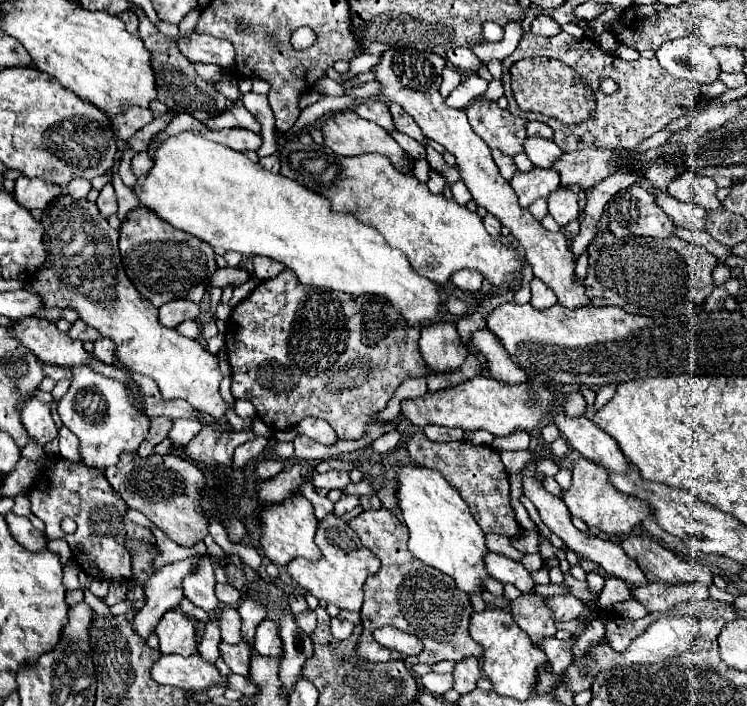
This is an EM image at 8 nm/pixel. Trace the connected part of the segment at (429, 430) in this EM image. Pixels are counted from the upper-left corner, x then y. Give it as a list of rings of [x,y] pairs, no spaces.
[[[425,426],[425,436],[433,442],[451,442],[451,440],[463,440],[461,428],[443,428],[443,426]]]

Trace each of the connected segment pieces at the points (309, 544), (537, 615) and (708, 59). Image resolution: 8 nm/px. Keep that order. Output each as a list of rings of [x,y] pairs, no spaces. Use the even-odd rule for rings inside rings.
[[[299,492],[285,498],[279,504],[263,504],[261,510],[257,510],[257,518],[261,524],[261,538],[259,538],[259,546],[263,550],[263,556],[269,558],[273,564],[277,566],[285,566],[287,562],[291,562],[297,556],[309,558],[309,560],[317,560],[321,558],[321,552],[315,544],[315,530],[317,530],[317,518],[313,514],[313,506],[307,502],[305,496],[301,496]]]
[[[525,594],[511,602],[511,614],[521,630],[525,630],[535,644],[545,636],[555,636],[553,612],[539,594]]]
[[[695,36],[663,42],[655,52],[659,64],[677,78],[695,80],[699,84],[713,84],[719,80],[721,64],[711,48]]]

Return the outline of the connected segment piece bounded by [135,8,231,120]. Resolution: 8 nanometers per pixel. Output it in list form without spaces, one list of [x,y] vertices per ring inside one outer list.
[[[141,8],[135,10],[139,14],[139,34],[141,40],[145,44],[145,48],[151,52],[151,68],[155,74],[155,88],[157,88],[157,100],[163,102],[167,108],[175,108],[179,112],[191,114],[197,120],[207,120],[213,114],[219,114],[221,110],[231,106],[231,100],[227,100],[225,96],[221,96],[219,92],[215,92],[213,84],[201,80],[193,68],[193,64],[179,52],[177,42],[167,38],[165,34],[161,34],[145,16],[145,12]]]

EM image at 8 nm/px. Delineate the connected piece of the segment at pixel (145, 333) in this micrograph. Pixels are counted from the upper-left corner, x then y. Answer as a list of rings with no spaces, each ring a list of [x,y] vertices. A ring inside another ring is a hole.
[[[63,194],[55,198],[49,208],[41,214],[41,226],[45,228],[43,234],[43,246],[45,246],[45,262],[39,266],[33,288],[37,294],[41,294],[45,308],[73,308],[85,324],[99,330],[101,336],[107,336],[117,346],[117,356],[125,364],[127,370],[145,374],[153,378],[163,394],[163,398],[183,398],[187,400],[195,410],[203,410],[215,418],[221,418],[227,410],[227,404],[223,402],[219,394],[219,382],[223,380],[219,372],[217,358],[207,352],[203,344],[197,340],[181,336],[175,328],[167,328],[159,322],[159,310],[145,300],[135,286],[129,282],[123,266],[121,256],[117,250],[117,230],[113,230],[107,220],[101,216],[95,202],[89,200],[75,200],[69,194]]]

